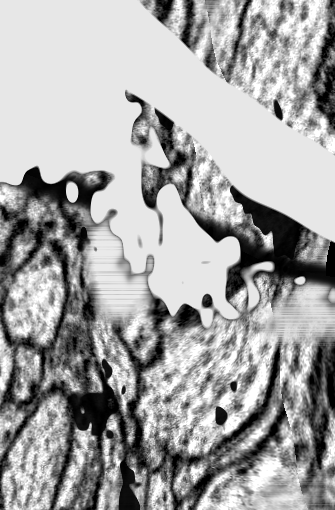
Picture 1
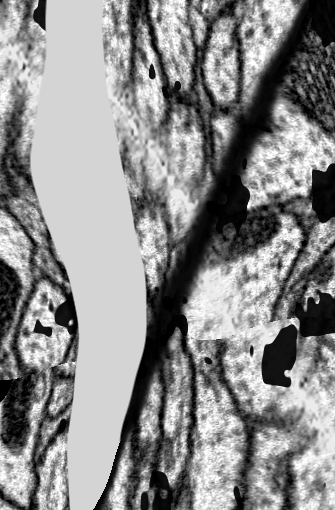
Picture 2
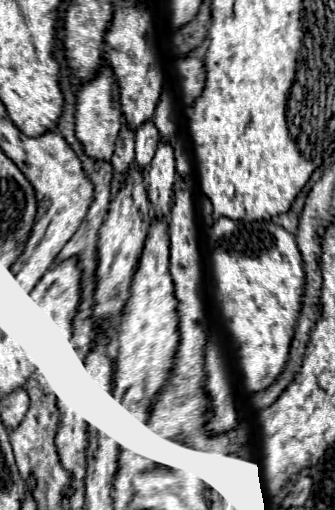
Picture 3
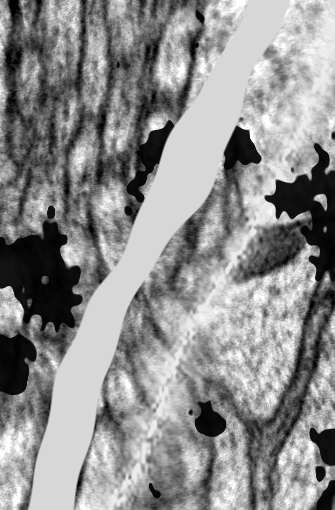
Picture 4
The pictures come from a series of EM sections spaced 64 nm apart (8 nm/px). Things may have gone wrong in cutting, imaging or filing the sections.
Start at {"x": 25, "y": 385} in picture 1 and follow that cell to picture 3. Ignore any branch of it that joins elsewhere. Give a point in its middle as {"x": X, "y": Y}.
{"x": 13, "y": 408}

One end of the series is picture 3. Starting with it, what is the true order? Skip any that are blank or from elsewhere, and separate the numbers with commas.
3, 2, 4, 1

